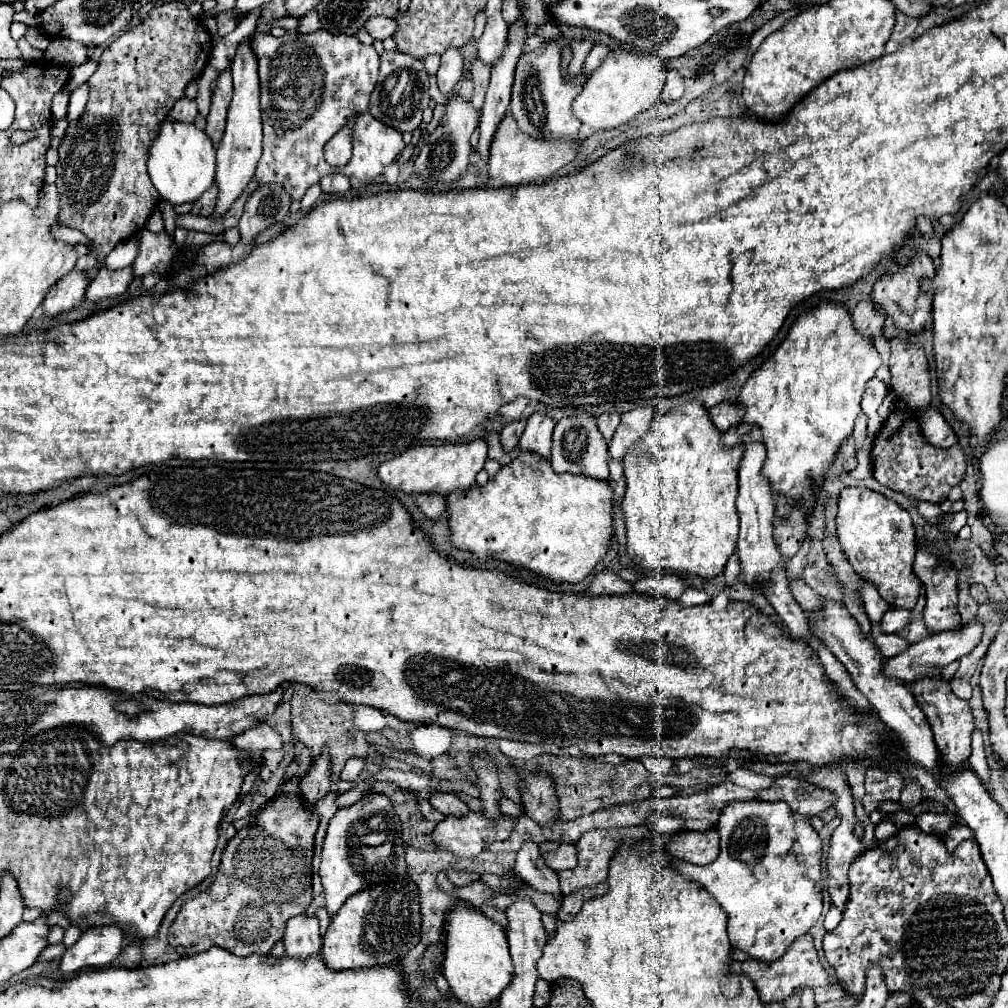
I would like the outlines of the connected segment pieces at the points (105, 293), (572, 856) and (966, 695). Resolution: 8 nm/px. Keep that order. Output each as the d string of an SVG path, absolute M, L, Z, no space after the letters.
M106 265L96 273L96 277L92 279L88 291L86 291L86 301L100 301L106 297L118 297L122 295L128 285L132 283L134 273L132 267L124 267L124 269L108 269Z
M562 843L556 851L552 853L544 853L542 855L546 865L554 871L562 871L562 869L572 869L578 865L578 857L576 857L576 845L570 843Z
M956 679L956 681L952 683L952 691L954 691L958 697L962 697L962 699L970 699L970 697L972 697L972 687L970 687L970 683L968 683L968 681L962 681L962 679Z

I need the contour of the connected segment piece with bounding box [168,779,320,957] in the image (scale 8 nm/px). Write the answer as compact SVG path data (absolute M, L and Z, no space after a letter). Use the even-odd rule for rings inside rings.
M298 779L284 783L274 795L274 799L270 799L266 807L256 815L256 819L250 821L248 827L242 827L228 841L214 883L182 905L170 927L168 943L172 947L182 945L186 949L186 955L208 951L214 945L240 957L246 957L250 953L270 953L274 943L282 939L286 921L296 915L302 915L312 901L312 855L318 823L320 817L306 807L306 801L302 801ZM280 797L286 797L288 805L278 805Z

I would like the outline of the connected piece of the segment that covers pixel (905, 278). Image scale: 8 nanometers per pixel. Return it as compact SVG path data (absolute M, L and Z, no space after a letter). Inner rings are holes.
M924 251L914 253L914 257L904 267L898 267L896 271L884 273L876 281L874 291L872 291L872 299L874 299L876 307L884 309L888 313L888 317L894 319L896 327L900 327L908 333L918 333L930 321L930 313L928 311L918 311L918 307L916 307L916 301L918 301L918 295L920 295L920 271L918 269L934 269L932 259Z

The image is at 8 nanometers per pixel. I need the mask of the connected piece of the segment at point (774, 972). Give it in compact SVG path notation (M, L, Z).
M802 935L800 939L796 939L790 945L790 949L782 955L782 961L774 961L774 965L762 965L760 969L760 961L744 961L744 975L748 975L754 983L758 981L758 993L760 993L762 1003L784 1001L792 993L802 991L806 987L832 987L834 985L818 961L810 935Z

